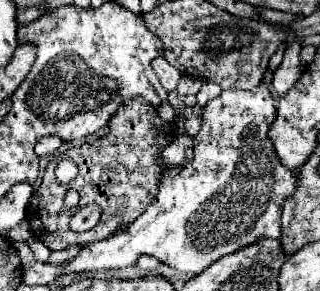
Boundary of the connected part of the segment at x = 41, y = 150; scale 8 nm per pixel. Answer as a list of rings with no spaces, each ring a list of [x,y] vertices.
[[[45,136],[45,138],[41,138],[41,140],[35,144],[35,154],[37,154],[39,158],[49,156],[49,154],[53,154],[61,144],[63,144],[63,142],[61,142],[59,136]]]

